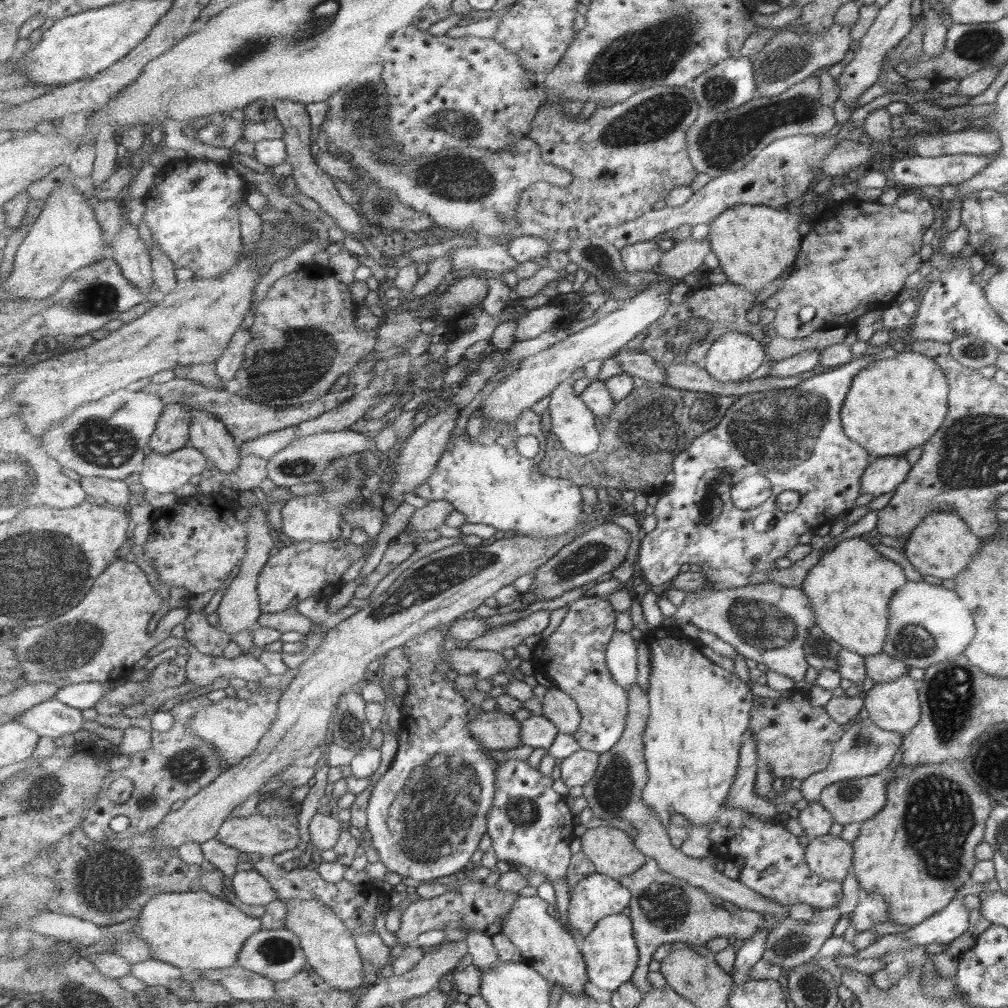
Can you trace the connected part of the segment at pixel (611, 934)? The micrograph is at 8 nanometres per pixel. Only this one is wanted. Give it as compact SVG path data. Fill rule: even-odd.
M621 913L603 918L591 934L584 937L581 948L590 982L599 989L616 991L621 985L632 980L638 969L640 950L634 937L634 922L630 916Z

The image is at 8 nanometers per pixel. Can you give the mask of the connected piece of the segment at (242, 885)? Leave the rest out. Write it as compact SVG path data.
M257 870L237 871L232 878L233 892L244 904L266 906L279 900L279 892Z

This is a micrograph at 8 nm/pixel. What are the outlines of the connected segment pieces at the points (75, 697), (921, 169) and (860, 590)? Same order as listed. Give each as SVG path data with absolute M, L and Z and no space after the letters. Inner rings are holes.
M112 682L71 684L61 687L61 690L56 694L56 699L81 710L90 709L91 707L94 708L97 701L109 694L111 690L115 690Z
M951 154L937 157L901 158L888 164L893 182L901 184L903 189L940 187L957 185L981 172L997 154L989 156L971 156L971 154Z
M851 537L820 556L799 587L813 608L816 627L840 648L865 657L883 653L888 602L905 581L899 565L877 553L869 541Z

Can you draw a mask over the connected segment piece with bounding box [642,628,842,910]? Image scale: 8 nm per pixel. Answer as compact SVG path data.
M677 628L660 629L648 648L651 655L650 687L647 690L650 696L650 720L645 738L650 780L643 789L642 797L666 826L671 842L681 848L689 838L688 827L671 824L671 816L681 814L690 822L689 826L707 825L710 828L709 854L724 861L737 856L744 858L740 880L757 894L781 906L805 903L815 910L837 906L842 896L840 882L824 880L809 870L804 859L804 847L799 845L796 836L785 831L781 825L775 825L773 820L763 822L750 811L730 806L730 786L733 785L738 770L739 738L750 722L750 688L734 673L719 668L705 658L699 643L681 634Z

